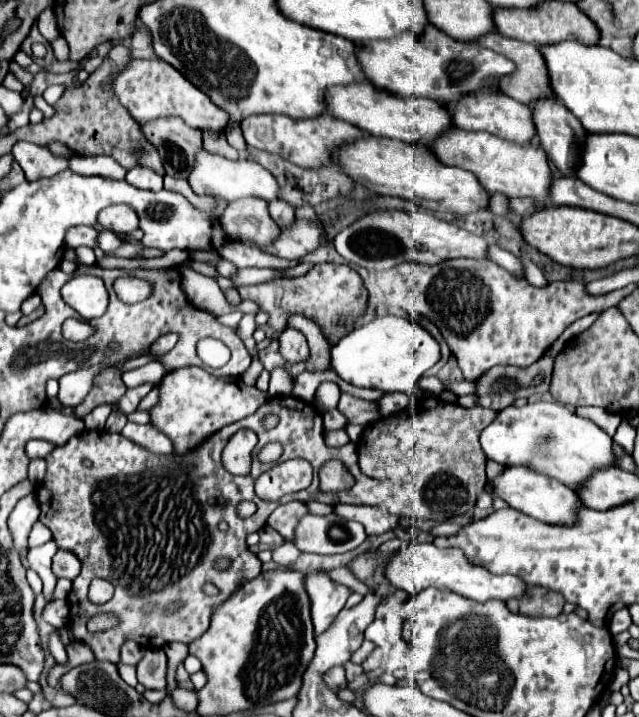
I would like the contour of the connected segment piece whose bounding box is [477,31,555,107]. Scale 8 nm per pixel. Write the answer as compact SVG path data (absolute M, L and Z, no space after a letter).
M497 31L485 35L483 39L479 39L477 45L487 47L487 49L491 49L495 53L501 53L501 55L509 57L511 61L515 61L515 65L517 65L515 75L509 75L509 77L503 79L503 91L505 91L505 95L517 99L519 103L525 103L527 107L531 107L535 101L541 101L541 99L555 99L555 93L551 91L551 79L547 75L547 61L543 59L543 53L539 51L537 45L523 43L523 41L499 35Z

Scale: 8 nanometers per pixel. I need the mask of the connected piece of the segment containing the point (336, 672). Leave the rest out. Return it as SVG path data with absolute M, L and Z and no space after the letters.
M333 667L333 669L329 669L329 671L323 675L323 681L325 681L325 685L327 685L331 691L337 691L337 689L345 683L345 669L343 669L343 667Z

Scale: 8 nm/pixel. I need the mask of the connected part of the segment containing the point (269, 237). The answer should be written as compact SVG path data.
M239 199L229 203L221 225L229 239L249 241L257 247L269 247L281 233L267 213L267 203L263 199Z

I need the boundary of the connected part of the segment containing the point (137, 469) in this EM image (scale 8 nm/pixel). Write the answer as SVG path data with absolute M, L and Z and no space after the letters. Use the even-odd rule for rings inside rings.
M271 397L253 415L215 431L211 437L207 437L207 441L203 441L199 447L195 447L187 453L175 451L171 455L159 455L159 453L147 451L145 447L139 447L139 443L129 441L121 433L83 431L83 435L75 435L65 445L55 447L55 451L45 461L47 461L47 475L39 487L43 493L39 497L39 507L41 507L39 521L51 529L53 539L57 541L59 549L73 551L83 565L81 575L73 581L73 589L67 597L69 625L73 629L73 635L79 641L91 645L97 661L109 661L109 663L119 661L119 649L125 641L137 641L145 649L161 649L167 643L173 643L173 641L191 643L193 639L203 635L211 623L213 609L217 605L221 605L223 601L227 601L243 583L259 577L261 561L257 559L255 553L249 551L245 537L249 533L265 527L269 515L281 503L291 501L291 499L301 499L301 497L303 497L303 501L311 501L311 499L315 499L315 491L317 491L317 501L327 503L327 505L335 505L335 503L381 505L387 499L387 495L391 493L389 481L377 481L359 471L356 444L350 442L339 449L325 445L321 413L311 403L301 401L297 397ZM267 415L279 417L279 423L273 429L265 429L265 425L263 425L263 419ZM239 429L251 429L259 435L259 443L253 453L253 467L251 467L249 477L235 477L235 475L227 473L221 465L221 451L227 445L229 437L233 433L237 433ZM275 441L281 443L281 447L283 447L281 459L277 463L283 463L287 459L307 459L313 465L313 483L307 487L307 491L301 491L301 493L295 493L293 497L271 503L271 501L263 501L255 495L253 483L261 473L265 473L273 467L273 463L259 463L259 451L267 443L275 443ZM85 459L91 461L91 467L83 465ZM329 459L341 461L351 471L351 475L355 477L355 485L351 489L339 491L339 493L321 493L319 467L323 463L327 463ZM241 501L253 501L257 505L257 511L247 519L241 519L237 515L237 505ZM219 559L229 559L229 563L231 563L229 569L217 569L215 563ZM97 577L107 579L115 585L115 595L103 605L95 605L87 597L89 585ZM205 583L213 583L219 589L219 597L207 597L203 593ZM145 603L155 603L157 605L155 611L151 611L149 615L143 615L141 607ZM173 603L179 603L177 611L169 611L169 605L173 605ZM101 613L115 615L119 623L107 631L97 631L97 633L87 631L87 621Z

